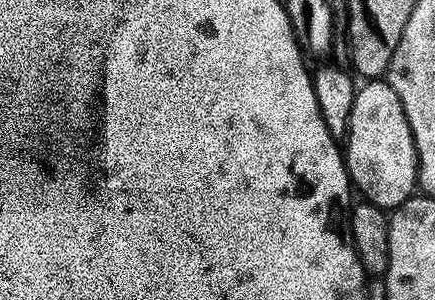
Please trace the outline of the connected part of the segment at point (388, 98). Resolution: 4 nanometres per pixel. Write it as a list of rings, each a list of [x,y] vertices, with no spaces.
[[[371,79],[356,88],[347,120],[345,160],[352,186],[360,189],[368,202],[383,210],[394,211],[416,192],[419,157],[415,153],[415,140],[405,119],[401,99],[397,99],[397,91],[393,91],[386,80]]]

